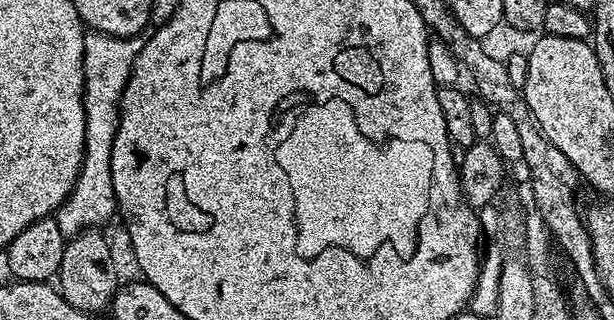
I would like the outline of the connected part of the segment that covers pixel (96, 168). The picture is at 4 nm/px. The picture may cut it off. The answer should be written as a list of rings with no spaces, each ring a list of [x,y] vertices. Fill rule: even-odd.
[[[87,32],[84,39],[84,119],[86,120],[86,138],[84,139],[84,159],[80,167],[80,175],[68,195],[68,199],[59,207],[56,220],[60,227],[60,235],[66,238],[75,237],[87,229],[98,229],[111,216],[115,216],[118,204],[116,191],[112,187],[112,143],[116,139],[118,126],[118,107],[122,104],[122,92],[132,75],[134,60],[144,51],[146,37],[113,37],[107,33]]]

